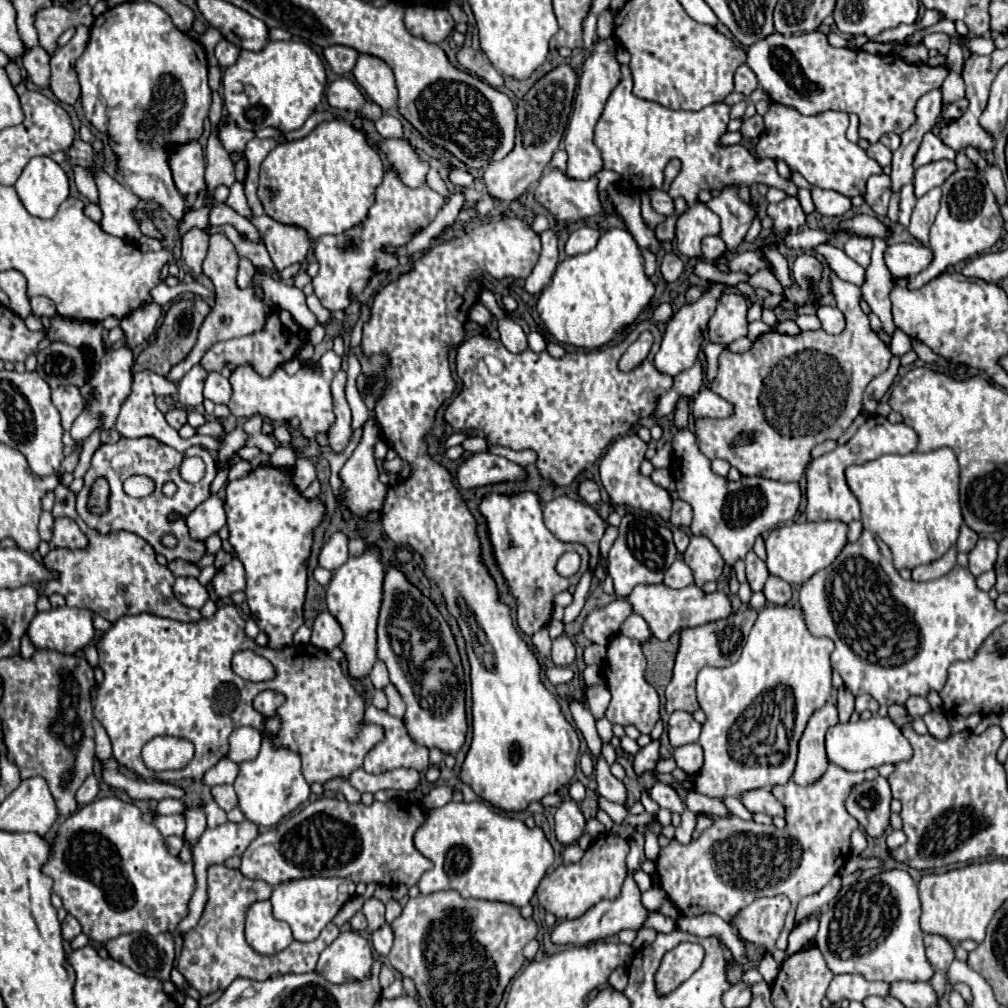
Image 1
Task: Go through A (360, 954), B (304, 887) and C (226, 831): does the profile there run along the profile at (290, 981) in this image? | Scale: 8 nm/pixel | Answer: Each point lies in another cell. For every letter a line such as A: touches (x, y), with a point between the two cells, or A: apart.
A: touches (322, 951)
B: touches (312, 939)
C: touches (206, 895)

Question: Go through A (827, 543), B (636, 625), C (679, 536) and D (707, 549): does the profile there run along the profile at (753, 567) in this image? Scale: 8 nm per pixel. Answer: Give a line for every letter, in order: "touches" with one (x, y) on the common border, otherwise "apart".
A: touches (767, 567)
B: apart
C: apart
D: apart

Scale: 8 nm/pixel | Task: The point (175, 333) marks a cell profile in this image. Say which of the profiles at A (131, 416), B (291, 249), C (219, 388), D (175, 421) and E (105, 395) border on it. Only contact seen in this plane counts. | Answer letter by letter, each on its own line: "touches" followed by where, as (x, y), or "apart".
A: touches (151, 371)
B: apart
C: apart
D: apart
E: touches (132, 365)

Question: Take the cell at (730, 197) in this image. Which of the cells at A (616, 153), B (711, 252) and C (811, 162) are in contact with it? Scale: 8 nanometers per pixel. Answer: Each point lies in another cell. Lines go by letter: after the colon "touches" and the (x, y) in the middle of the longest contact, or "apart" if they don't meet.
A: touches (737, 194)
B: touches (722, 242)
C: apart

